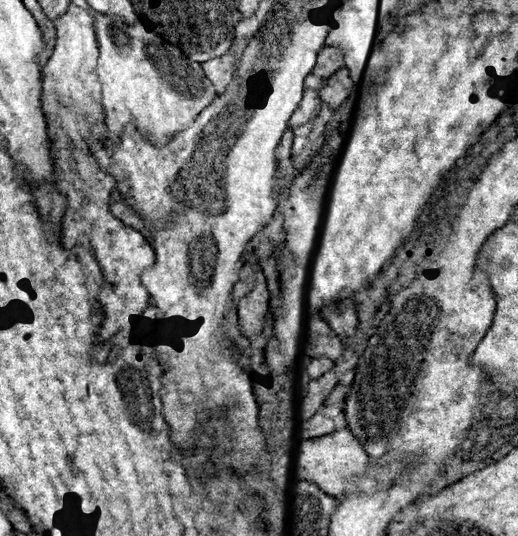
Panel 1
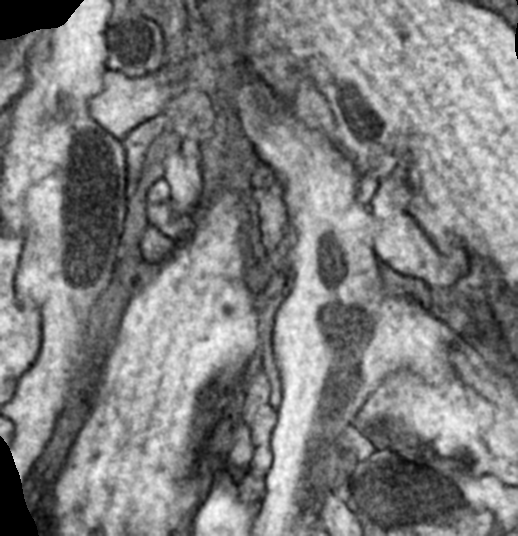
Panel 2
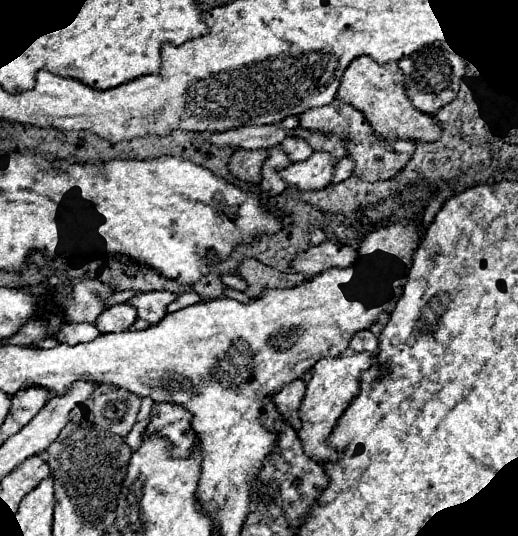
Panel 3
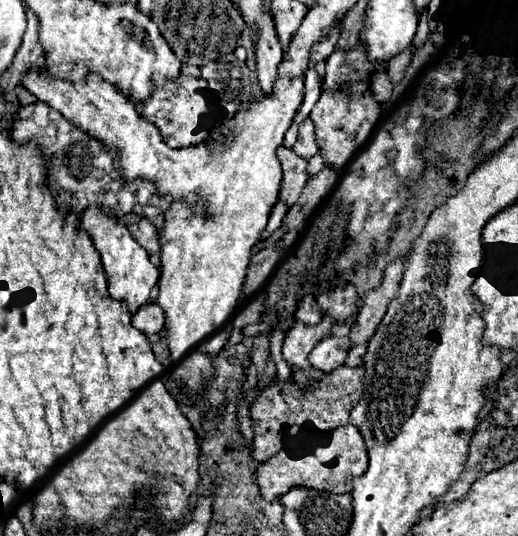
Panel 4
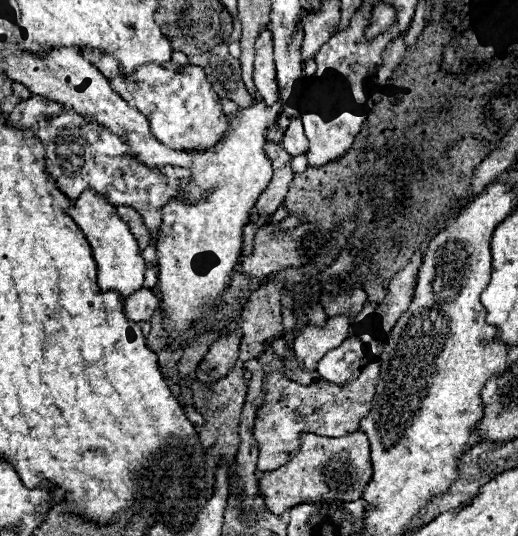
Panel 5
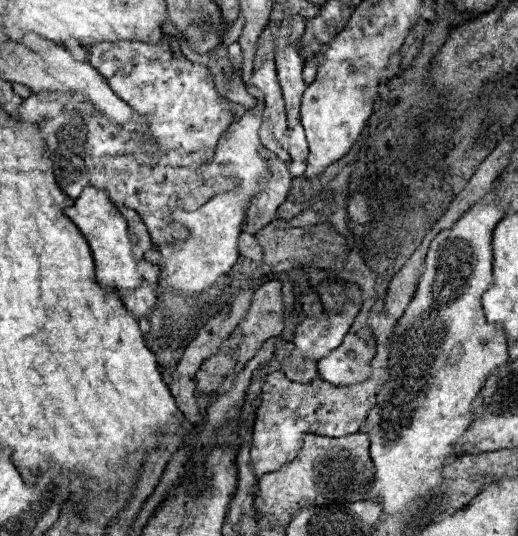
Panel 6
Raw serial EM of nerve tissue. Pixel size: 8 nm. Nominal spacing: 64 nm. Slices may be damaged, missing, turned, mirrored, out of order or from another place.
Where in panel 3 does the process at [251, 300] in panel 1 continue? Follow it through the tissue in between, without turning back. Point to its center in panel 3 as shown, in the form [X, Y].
[311, 262]

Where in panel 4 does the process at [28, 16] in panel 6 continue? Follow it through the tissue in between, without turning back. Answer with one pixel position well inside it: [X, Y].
[81, 38]

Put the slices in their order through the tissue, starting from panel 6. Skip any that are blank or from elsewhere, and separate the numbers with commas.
6, 5, 4, 3, 2, 1

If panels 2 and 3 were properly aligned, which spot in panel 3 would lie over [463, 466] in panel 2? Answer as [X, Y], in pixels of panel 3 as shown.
[138, 525]

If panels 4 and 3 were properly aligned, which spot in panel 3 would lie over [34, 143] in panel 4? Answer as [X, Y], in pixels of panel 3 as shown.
[278, 535]

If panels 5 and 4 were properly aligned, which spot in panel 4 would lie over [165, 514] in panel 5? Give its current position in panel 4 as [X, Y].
[155, 505]

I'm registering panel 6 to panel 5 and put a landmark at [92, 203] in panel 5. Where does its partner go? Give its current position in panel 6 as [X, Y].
[92, 203]

